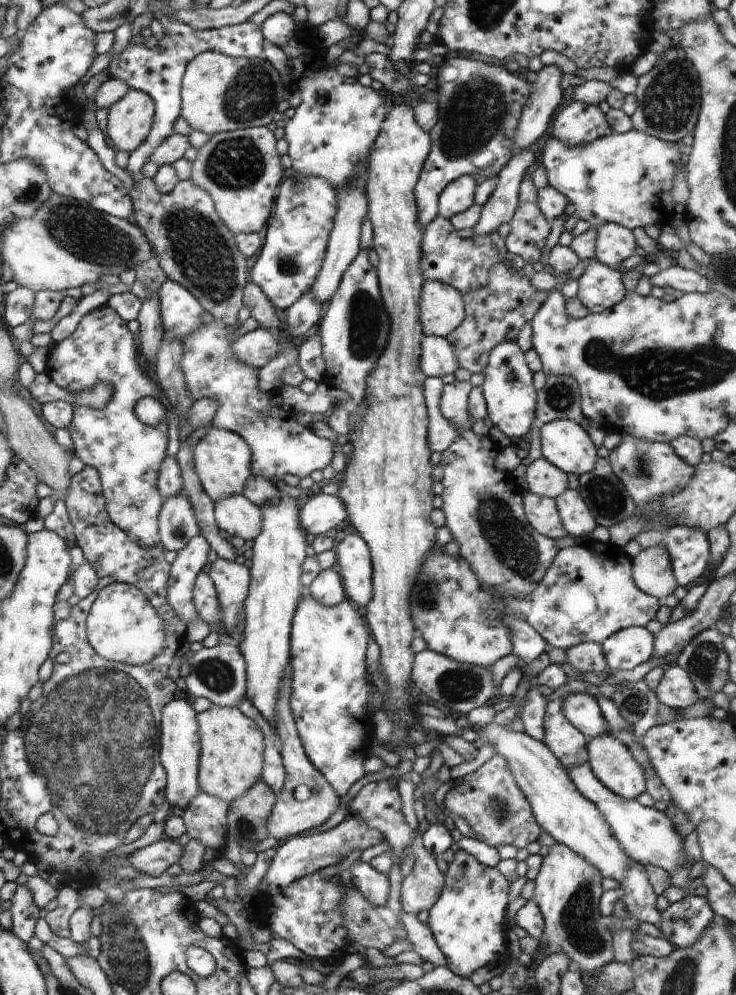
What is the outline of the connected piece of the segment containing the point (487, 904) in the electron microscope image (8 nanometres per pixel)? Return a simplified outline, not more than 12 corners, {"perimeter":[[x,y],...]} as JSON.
{"perimeter":[[462,849],[427,923],[454,974],[507,961],[510,882]]}

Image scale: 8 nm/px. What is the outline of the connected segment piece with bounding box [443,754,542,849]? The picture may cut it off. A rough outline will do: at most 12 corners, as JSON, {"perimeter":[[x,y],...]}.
{"perimeter":[[496,754],[447,792],[479,840],[526,848],[542,828]]}

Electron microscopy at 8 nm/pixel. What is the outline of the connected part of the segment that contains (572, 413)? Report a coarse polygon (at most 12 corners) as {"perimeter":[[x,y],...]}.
{"perimeter":[[547,377],[537,391],[539,424],[584,416],[577,380]]}

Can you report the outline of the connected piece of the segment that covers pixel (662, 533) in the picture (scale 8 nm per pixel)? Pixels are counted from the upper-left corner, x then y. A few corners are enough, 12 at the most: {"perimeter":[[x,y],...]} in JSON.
{"perimeter":[[672,525],[637,533],[643,548],[664,547],[678,586],[708,566],[704,531]]}

